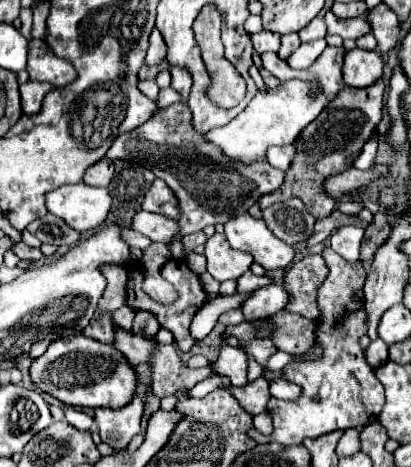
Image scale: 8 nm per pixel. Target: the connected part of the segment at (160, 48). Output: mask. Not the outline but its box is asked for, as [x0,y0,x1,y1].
[146,28,166,66]

